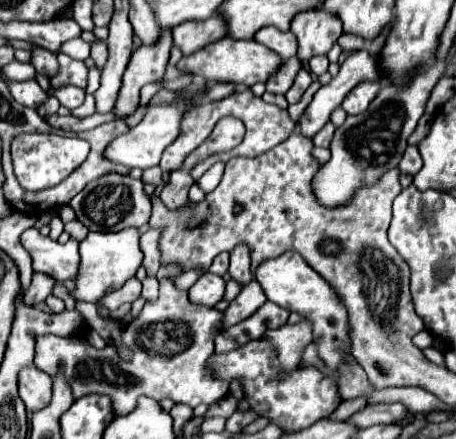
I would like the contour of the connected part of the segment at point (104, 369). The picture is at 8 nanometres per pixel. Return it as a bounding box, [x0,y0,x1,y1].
[35,278,229,414]

